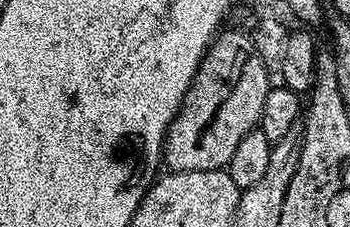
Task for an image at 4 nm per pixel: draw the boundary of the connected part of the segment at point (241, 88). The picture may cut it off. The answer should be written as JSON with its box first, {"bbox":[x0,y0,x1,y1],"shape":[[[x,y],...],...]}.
{"bbox":[165,29,272,172],"shape":[[[223,29],[211,42],[206,55],[202,57],[194,83],[188,88],[172,124],[166,129],[165,165],[171,171],[180,172],[225,170],[237,146],[240,145],[240,140],[244,140],[244,136],[248,136],[248,132],[257,127],[260,112],[264,112],[264,99],[268,97],[272,85],[270,78],[272,78],[271,71],[267,70],[264,60],[260,60],[260,52],[256,52],[249,33],[245,29],[243,31]]]}

